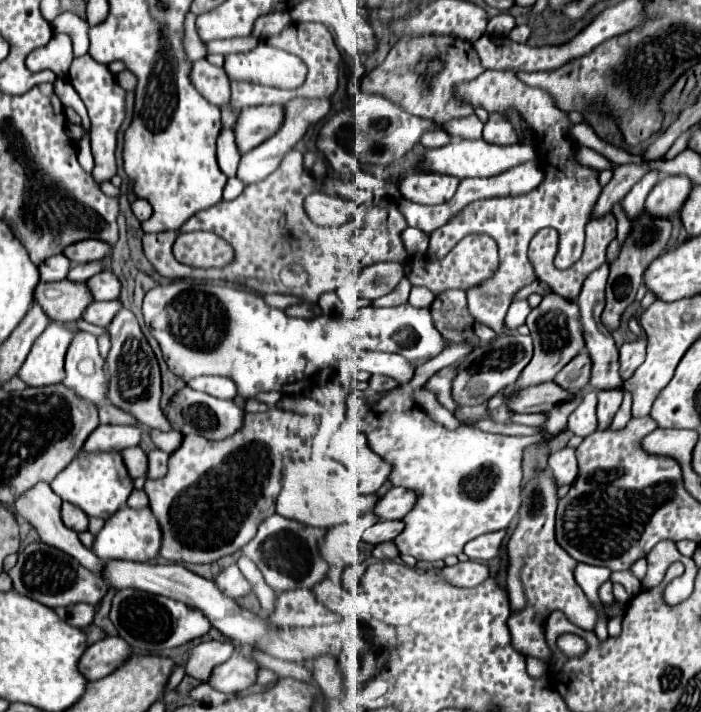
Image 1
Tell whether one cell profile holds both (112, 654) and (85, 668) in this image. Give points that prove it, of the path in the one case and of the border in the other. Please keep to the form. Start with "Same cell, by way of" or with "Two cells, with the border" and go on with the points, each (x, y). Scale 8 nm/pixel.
Same cell, by way of (99, 658)

